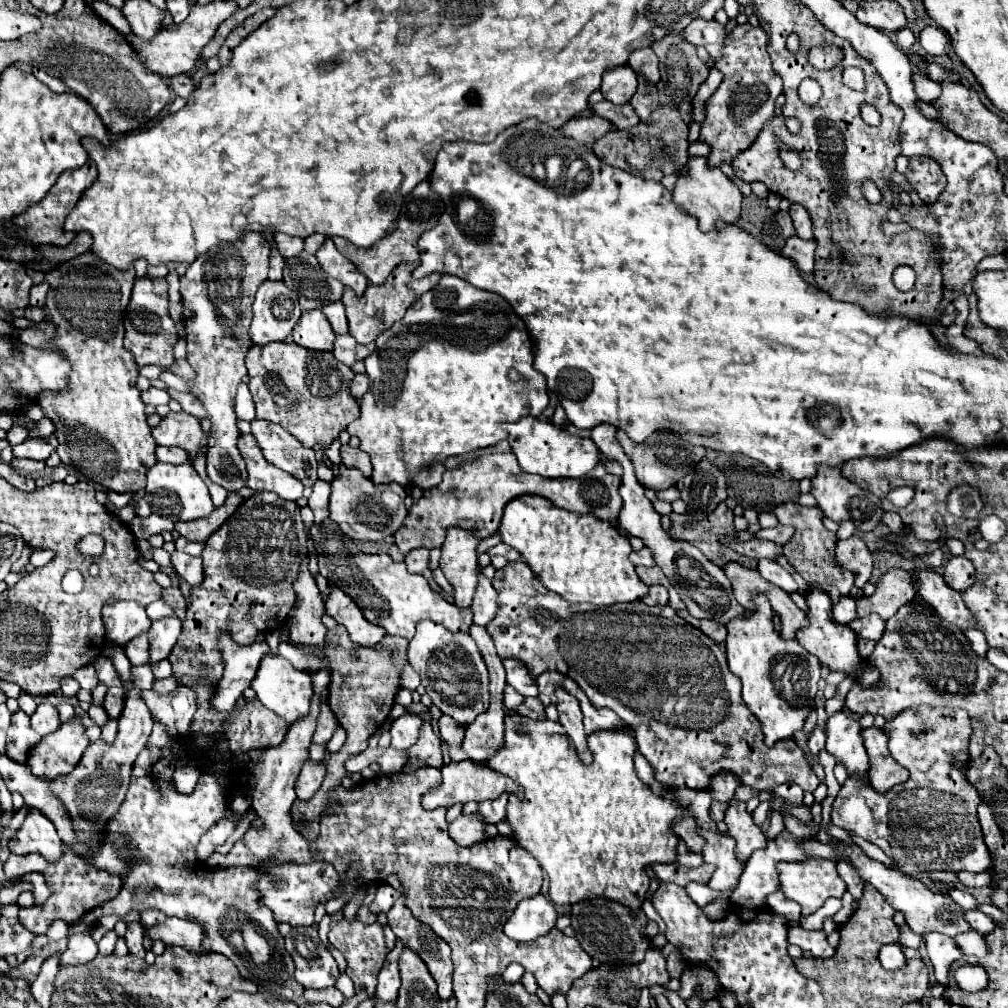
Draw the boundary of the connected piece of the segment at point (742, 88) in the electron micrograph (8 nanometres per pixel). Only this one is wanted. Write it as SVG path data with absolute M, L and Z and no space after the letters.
M751 24L735 26L735 30L725 36L723 54L715 64L715 68L721 70L725 78L719 90L709 98L707 118L701 124L699 138L701 142L707 142L711 146L711 152L707 157L711 167L719 167L725 162L726 156L733 155L735 158L739 152L749 148L757 134L761 132L763 124L773 118L775 98L783 92L783 82L773 72L765 46L767 34L763 32L761 26L757 28L753 28Z

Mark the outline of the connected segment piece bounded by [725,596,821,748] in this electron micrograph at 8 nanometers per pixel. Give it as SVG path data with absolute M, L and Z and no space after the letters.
M757 596L757 610L749 620L733 620L727 626L727 664L729 670L743 682L743 700L753 716L761 722L765 746L775 746L779 740L793 738L803 728L821 678L819 660L805 652L797 640L783 640L773 628L775 612L765 596Z

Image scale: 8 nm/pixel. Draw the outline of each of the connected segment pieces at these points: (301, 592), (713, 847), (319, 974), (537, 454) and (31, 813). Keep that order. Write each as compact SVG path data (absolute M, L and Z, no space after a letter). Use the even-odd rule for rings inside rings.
M309 558L301 560L297 580L293 582L293 590L297 594L297 602L287 616L287 628L291 632L291 640L295 644L319 646L323 650L327 628L321 622L325 614L325 604L319 596L317 582L309 572Z
M697 828L695 830L701 838L705 838L703 846L703 858L709 864L715 864L717 870L709 882L709 888L713 890L729 890L737 886L737 880L743 872L743 866L735 858L735 840L721 832L711 832Z
M291 928L285 936L285 948L295 962L295 980L303 988L329 988L339 976L339 968L331 952L319 940L315 928Z
M521 418L513 424L505 424L509 432L509 444L521 464L529 474L539 474L543 478L579 478L591 472L599 462L599 448L591 438L573 436L567 430L551 424L543 418Z
M35 808L27 810L27 818L17 830L17 834L9 840L9 848L13 854L21 856L39 852L49 862L61 858L61 838L57 836L53 822Z

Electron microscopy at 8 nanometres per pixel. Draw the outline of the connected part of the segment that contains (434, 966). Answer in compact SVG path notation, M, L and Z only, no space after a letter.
M403 894L397 900L397 904L387 912L387 918L389 918L389 926L395 932L395 936L407 948L413 948L413 952L417 952L429 966L429 972L439 986L439 998L449 1000L453 996L451 992L451 974L453 974L451 948L439 936L435 936L431 928L425 928L423 924L417 924L411 920L409 910L405 908Z

